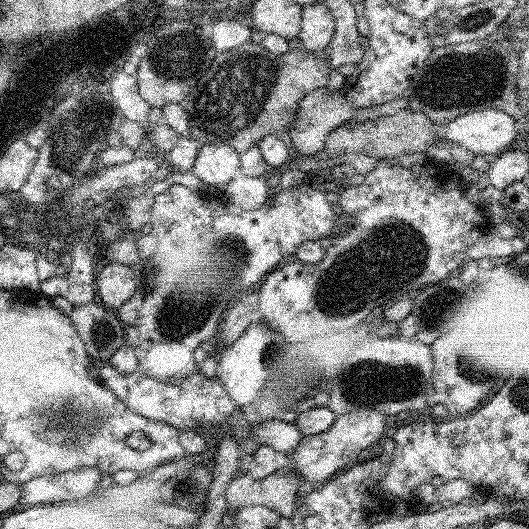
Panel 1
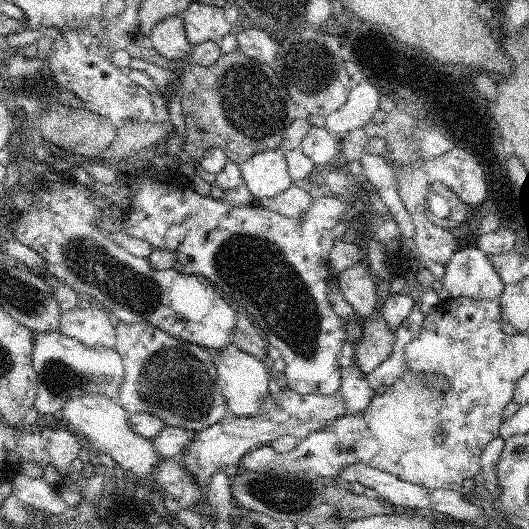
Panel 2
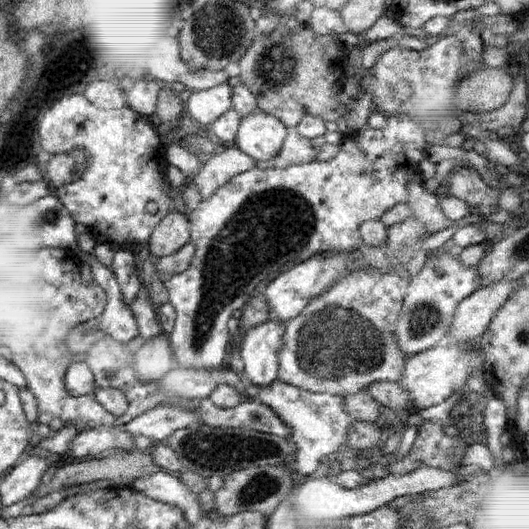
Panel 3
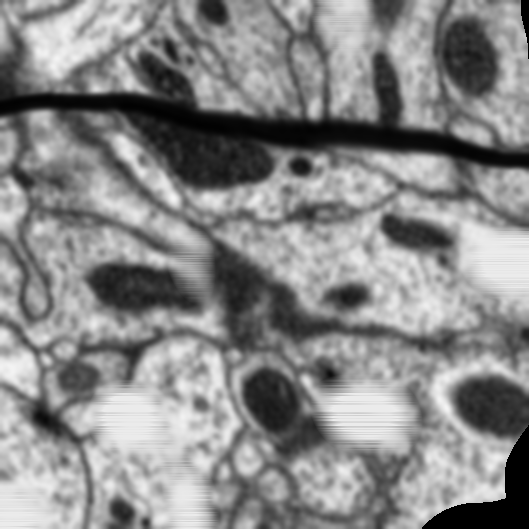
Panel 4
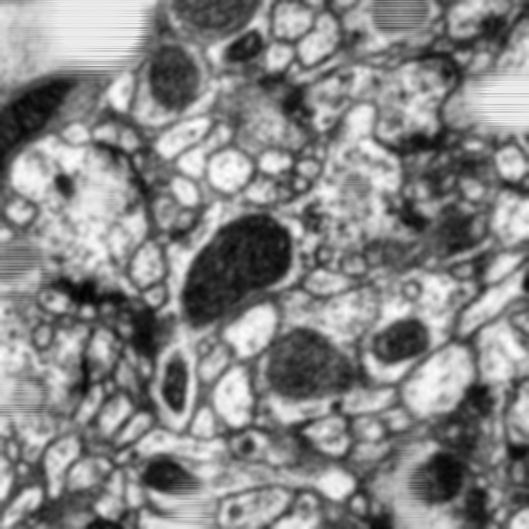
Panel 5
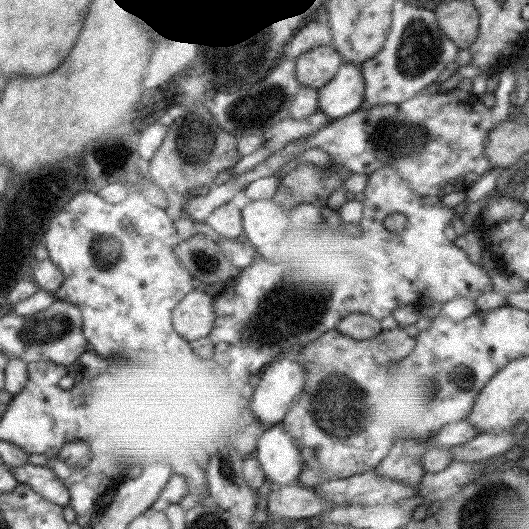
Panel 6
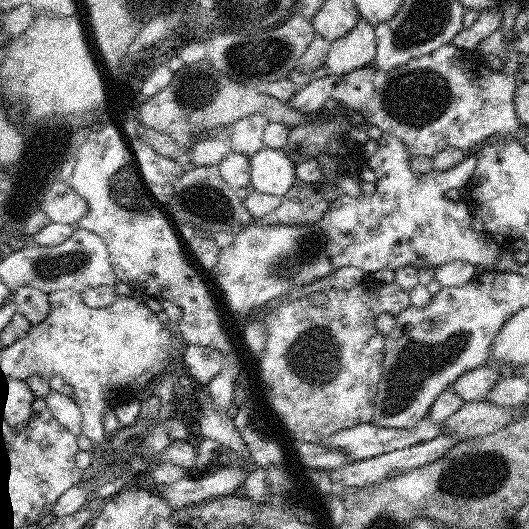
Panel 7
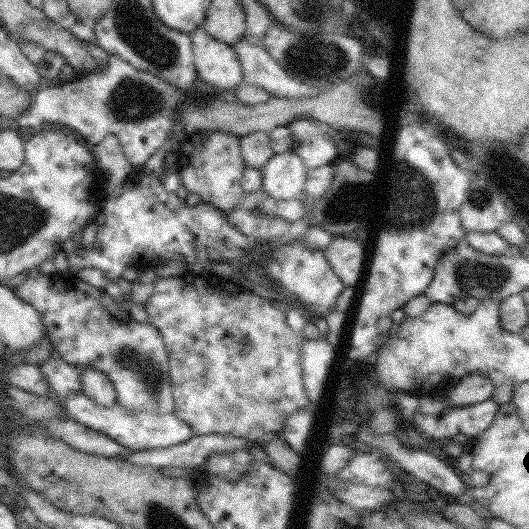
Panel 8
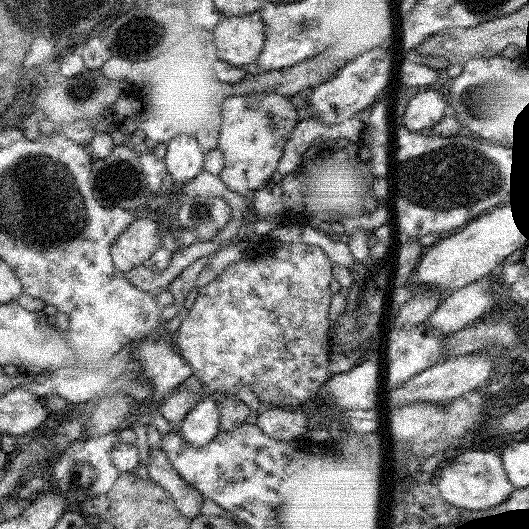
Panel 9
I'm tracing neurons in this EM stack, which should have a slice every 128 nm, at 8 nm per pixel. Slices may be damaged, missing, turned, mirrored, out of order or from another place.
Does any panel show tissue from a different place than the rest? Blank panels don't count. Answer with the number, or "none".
4

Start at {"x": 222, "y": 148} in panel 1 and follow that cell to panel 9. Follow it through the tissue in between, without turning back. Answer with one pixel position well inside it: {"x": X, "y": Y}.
{"x": 185, "y": 160}

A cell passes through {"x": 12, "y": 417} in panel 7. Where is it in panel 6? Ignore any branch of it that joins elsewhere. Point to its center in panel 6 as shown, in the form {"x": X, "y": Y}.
{"x": 1, "y": 477}

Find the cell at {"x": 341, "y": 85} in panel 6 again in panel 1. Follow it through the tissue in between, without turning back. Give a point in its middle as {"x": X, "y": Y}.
{"x": 320, "y": 25}

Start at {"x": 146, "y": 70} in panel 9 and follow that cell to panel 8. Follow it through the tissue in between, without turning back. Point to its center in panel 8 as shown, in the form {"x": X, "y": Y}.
{"x": 258, "y": 68}

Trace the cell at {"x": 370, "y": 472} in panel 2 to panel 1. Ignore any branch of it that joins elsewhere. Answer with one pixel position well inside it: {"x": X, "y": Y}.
{"x": 56, "y": 489}

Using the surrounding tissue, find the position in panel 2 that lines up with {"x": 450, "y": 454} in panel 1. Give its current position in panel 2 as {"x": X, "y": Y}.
{"x": 19, "y": 452}

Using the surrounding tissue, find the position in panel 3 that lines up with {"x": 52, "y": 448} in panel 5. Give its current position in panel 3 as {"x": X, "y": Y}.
{"x": 68, "y": 408}

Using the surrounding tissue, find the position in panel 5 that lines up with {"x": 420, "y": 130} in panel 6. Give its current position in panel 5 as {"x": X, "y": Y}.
{"x": 388, "y": 91}

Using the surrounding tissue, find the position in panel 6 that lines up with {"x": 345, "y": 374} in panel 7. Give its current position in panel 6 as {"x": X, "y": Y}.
{"x": 357, "y": 418}

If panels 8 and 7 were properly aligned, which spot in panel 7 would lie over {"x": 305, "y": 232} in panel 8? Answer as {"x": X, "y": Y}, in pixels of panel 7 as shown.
{"x": 245, "y": 232}

